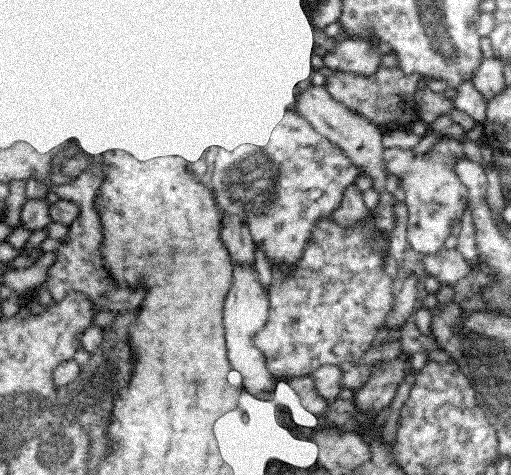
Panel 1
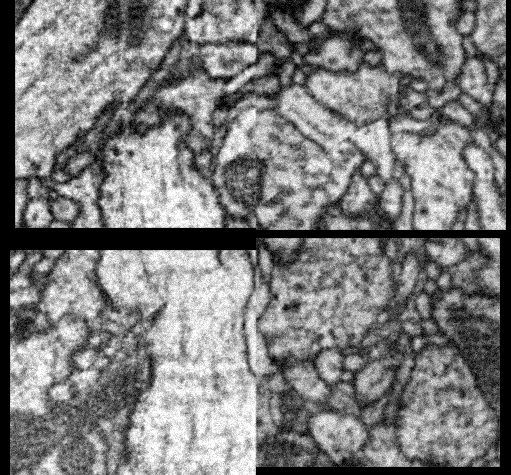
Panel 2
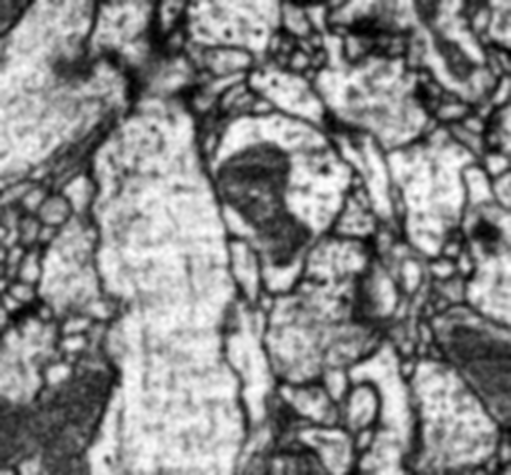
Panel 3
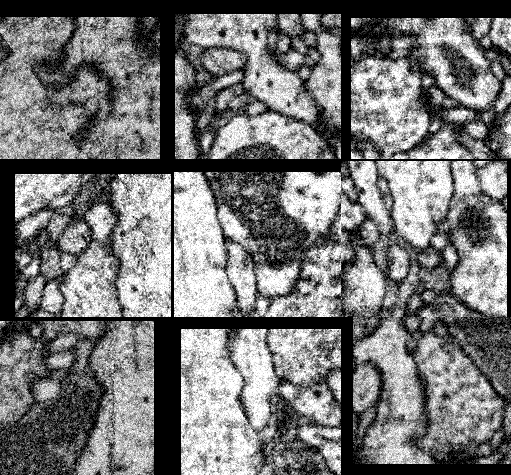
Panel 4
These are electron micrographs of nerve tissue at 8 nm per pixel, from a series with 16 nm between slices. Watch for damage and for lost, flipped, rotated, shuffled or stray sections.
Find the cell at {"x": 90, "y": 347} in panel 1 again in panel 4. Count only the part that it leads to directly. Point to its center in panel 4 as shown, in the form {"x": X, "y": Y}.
{"x": 66, "y": 360}

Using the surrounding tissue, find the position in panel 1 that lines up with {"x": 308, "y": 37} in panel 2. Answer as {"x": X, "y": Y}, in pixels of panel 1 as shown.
{"x": 325, "y": 37}

